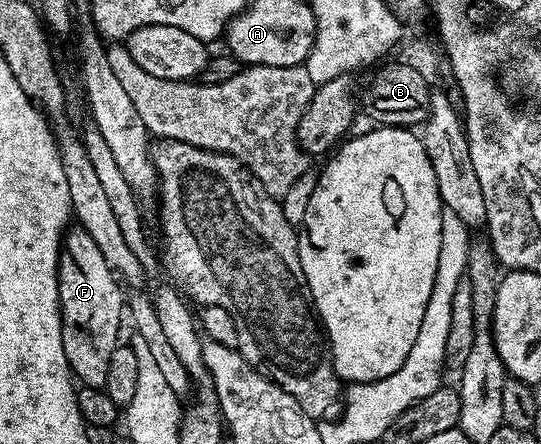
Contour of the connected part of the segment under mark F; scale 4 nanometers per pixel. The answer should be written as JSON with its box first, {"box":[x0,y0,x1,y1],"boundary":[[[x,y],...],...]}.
{"box":[58,229,124,388],"boundary":[[[70,229],[65,232],[62,241],[62,254],[58,257],[58,300],[62,310],[62,344],[64,357],[70,366],[70,374],[83,387],[105,388],[108,381],[108,361],[112,358],[112,349],[120,345],[118,334],[124,323],[124,295],[119,276],[104,261],[104,253],[96,249],[96,241],[88,237],[81,229]]]}

